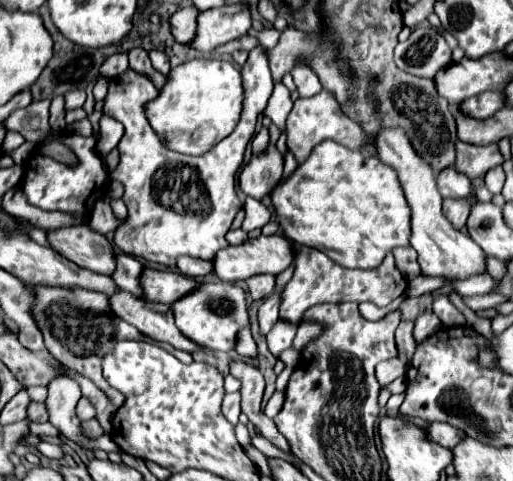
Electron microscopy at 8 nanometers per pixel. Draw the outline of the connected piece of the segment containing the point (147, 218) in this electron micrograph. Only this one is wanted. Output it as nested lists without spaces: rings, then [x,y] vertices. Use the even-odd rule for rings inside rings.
[[[257,46],[249,52],[249,58],[241,68],[241,76],[245,86],[241,120],[225,140],[203,156],[185,156],[159,142],[159,136],[155,136],[155,130],[147,124],[145,116],[147,102],[155,100],[159,90],[147,76],[127,70],[119,78],[111,80],[103,112],[125,126],[125,134],[117,146],[119,166],[111,172],[111,178],[119,180],[123,188],[127,184],[127,196],[123,192],[123,202],[129,210],[123,224],[115,230],[113,242],[119,250],[139,260],[175,268],[179,256],[213,260],[219,250],[229,246],[225,234],[243,206],[237,200],[235,174],[243,164],[243,154],[255,132],[257,116],[265,110],[273,92],[265,48]]]

